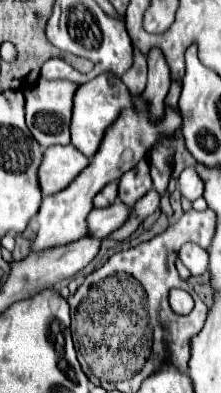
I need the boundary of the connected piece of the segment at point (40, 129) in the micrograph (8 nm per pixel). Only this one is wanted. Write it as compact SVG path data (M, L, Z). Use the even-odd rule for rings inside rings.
M38 81L30 91L26 91L26 125L30 127L34 139L42 143L42 147L52 145L68 145L70 143L70 121L74 95L78 91L78 83L74 81Z

